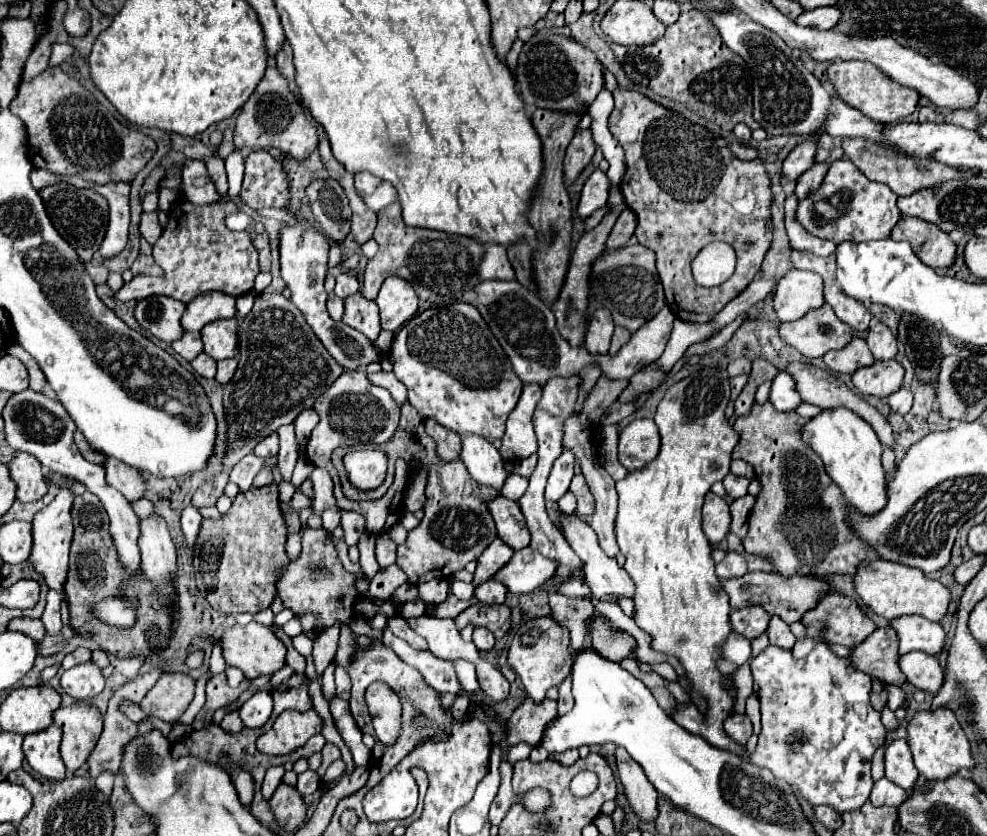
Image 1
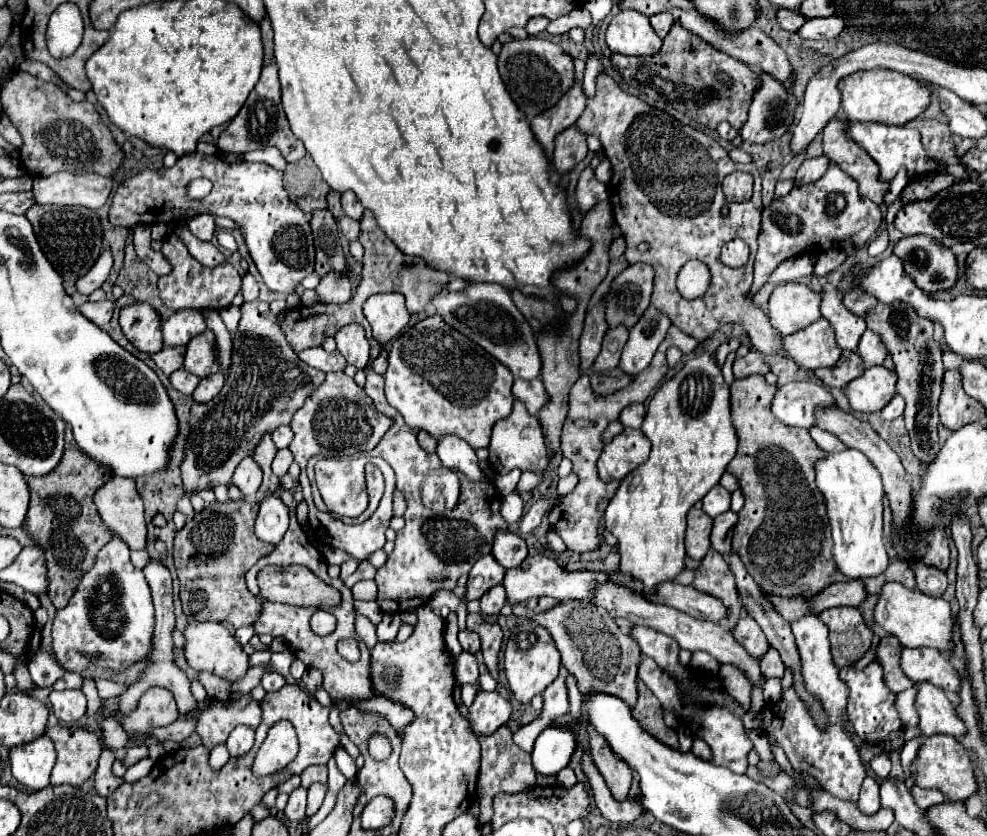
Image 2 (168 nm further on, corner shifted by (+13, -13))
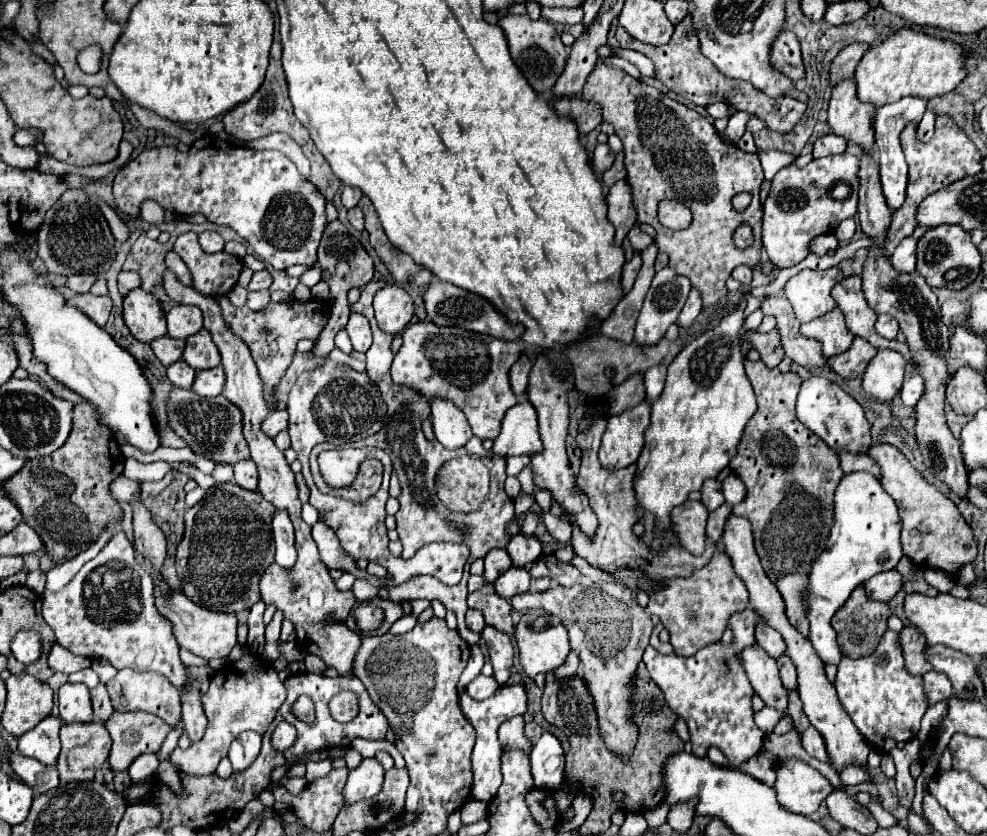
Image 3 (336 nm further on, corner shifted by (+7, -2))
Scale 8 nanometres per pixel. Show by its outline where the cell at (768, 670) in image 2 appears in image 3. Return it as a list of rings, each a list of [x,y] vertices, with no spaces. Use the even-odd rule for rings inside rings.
[[[782,655],[782,657],[778,659],[778,669],[780,669],[780,677],[782,677],[784,687],[790,689],[790,691],[796,689],[796,687],[798,687],[798,683],[796,683],[796,667],[794,667],[794,663],[790,661],[788,655]]]

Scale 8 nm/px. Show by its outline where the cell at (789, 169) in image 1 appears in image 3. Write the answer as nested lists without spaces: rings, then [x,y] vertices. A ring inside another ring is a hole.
[[[854,43],[854,45],[848,45],[844,51],[840,51],[840,55],[830,65],[830,85],[836,85],[840,79],[852,77],[856,65],[860,63],[860,59],[868,51],[868,47],[870,45],[866,45],[866,43]]]

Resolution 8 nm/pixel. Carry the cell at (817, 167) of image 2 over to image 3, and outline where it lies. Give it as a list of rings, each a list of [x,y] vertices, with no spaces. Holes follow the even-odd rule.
[[[828,133],[824,137],[820,137],[816,143],[814,143],[814,157],[820,159],[820,157],[826,157],[826,155],[838,155],[846,151],[846,141],[844,137],[836,137],[834,133]]]

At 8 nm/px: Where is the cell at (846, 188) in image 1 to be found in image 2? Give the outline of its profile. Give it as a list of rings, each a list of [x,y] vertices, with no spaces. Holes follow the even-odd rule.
[[[836,164],[828,172],[806,186],[792,188],[782,200],[772,200],[762,212],[762,232],[758,236],[758,254],[754,262],[754,282],[748,292],[752,298],[768,280],[770,272],[786,258],[798,254],[820,254],[832,248],[844,250],[848,256],[864,248],[866,242],[878,232],[882,222],[880,208],[858,194],[854,178],[846,176]]]

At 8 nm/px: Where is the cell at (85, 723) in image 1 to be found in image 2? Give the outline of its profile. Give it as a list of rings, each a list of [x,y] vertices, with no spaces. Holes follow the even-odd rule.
[[[52,726],[46,728],[46,736],[56,746],[56,766],[52,768],[50,782],[80,786],[96,770],[98,764],[98,736],[82,726]]]

